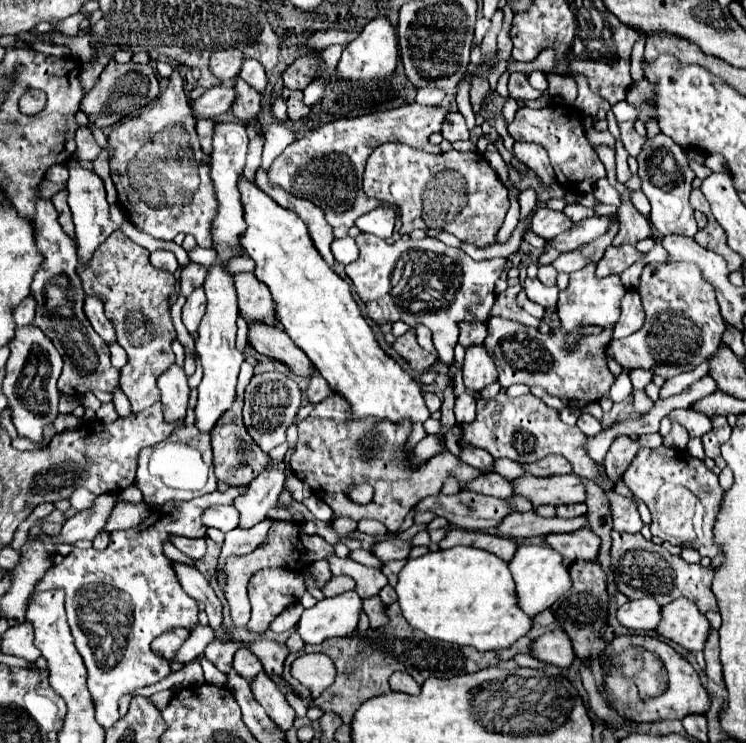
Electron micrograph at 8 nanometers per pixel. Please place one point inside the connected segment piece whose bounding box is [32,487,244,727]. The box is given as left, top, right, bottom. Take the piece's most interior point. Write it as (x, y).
(118, 601)

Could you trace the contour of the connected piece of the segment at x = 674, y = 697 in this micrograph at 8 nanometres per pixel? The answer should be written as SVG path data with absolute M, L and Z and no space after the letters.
M650 637L650 651L658 653L658 657L662 659L666 671L668 671L668 689L656 697L650 699L642 699L640 693L632 693L632 689L628 689L628 683L624 687L622 681L622 673L616 667L616 657L612 659L610 669L604 673L604 685L608 691L608 703L612 709L616 709L622 717L632 719L632 721L640 721L640 723L652 723L652 721L660 721L660 719L682 719L690 713L704 713L710 707L710 699L706 689L700 683L698 673L694 671L694 667L682 657L678 655L670 645L666 645L664 641Z

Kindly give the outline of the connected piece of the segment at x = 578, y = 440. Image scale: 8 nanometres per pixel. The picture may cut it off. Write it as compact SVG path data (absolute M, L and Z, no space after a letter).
M500 393L496 399L482 399L478 397L478 415L472 423L460 425L462 435L458 443L472 443L472 447L486 449L494 459L506 457L510 461L518 463L534 463L538 459L544 459L546 455L564 455L578 477L586 477L590 481L602 483L606 475L600 471L600 465L586 455L586 435L572 425L566 425L560 419L560 413L556 409L550 409L542 399L534 397L532 393L522 397L510 397L506 393Z

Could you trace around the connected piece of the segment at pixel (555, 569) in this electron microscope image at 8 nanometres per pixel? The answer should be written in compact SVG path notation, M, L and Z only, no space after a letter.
M520 545L508 567L516 583L518 607L530 617L546 611L570 587L570 575L568 569L562 565L562 557L546 545Z

